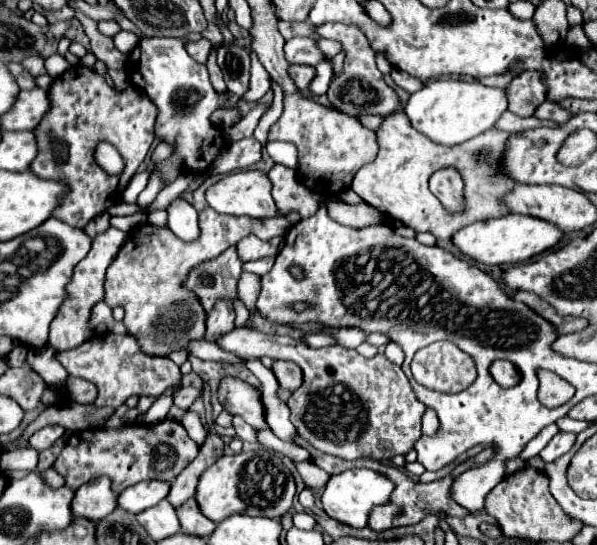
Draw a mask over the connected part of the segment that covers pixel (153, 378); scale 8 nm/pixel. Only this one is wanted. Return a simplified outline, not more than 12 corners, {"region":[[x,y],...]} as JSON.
{"region":[[98,333],[56,353],[70,377],[98,387],[96,407],[162,395],[182,383],[168,357],[130,335]]}

